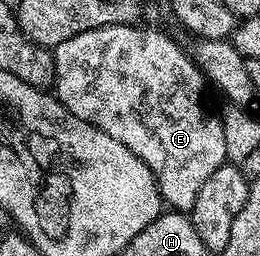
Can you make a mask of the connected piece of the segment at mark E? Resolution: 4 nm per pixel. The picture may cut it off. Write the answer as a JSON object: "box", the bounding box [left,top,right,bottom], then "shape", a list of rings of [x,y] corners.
{"box":[52,23,226,207],"shape":[[[141,23],[108,25],[91,31],[83,31],[71,39],[59,43],[52,50],[52,55],[57,100],[63,103],[63,107],[67,107],[67,111],[71,111],[71,115],[79,115],[79,119],[99,127],[99,131],[107,131],[107,135],[111,135],[111,139],[119,139],[119,143],[123,143],[123,147],[127,147],[132,153],[139,155],[139,159],[143,159],[143,163],[147,163],[147,167],[155,175],[157,186],[161,192],[161,200],[166,206],[181,207],[184,201],[185,204],[191,203],[199,195],[199,187],[203,187],[203,183],[207,183],[207,179],[211,175],[215,175],[218,167],[226,164],[224,143],[221,140],[220,120],[213,118],[212,121],[205,114],[205,105],[201,102],[201,96],[205,93],[205,87],[207,88],[207,81],[201,76],[201,71],[193,61],[192,56],[186,50],[184,53],[167,34],[160,33],[157,29],[144,29]]]}

